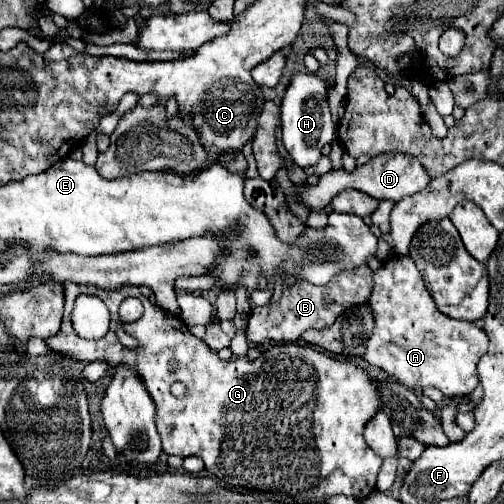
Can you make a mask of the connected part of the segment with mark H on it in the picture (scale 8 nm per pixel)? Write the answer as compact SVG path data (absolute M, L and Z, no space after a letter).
M300 72L292 78L292 82L284 94L284 100L282 100L284 146L290 154L290 158L294 160L294 164L298 164L300 168L316 166L322 156L322 148L336 140L336 126L330 118L326 92L328 92L328 84L322 76Z

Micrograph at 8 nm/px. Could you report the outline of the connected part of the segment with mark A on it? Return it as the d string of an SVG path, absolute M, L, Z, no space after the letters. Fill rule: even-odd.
M394 254L374 272L374 292L370 296L370 308L374 314L374 328L366 342L364 352L364 360L370 366L382 368L396 380L402 380L402 384L406 384L410 390L434 386L442 390L446 398L474 392L474 388L478 386L476 364L480 356L488 350L488 336L476 322L452 320L448 316L442 316L442 312L438 312L430 292L426 290L426 282L422 280L422 274L418 272L410 256Z

